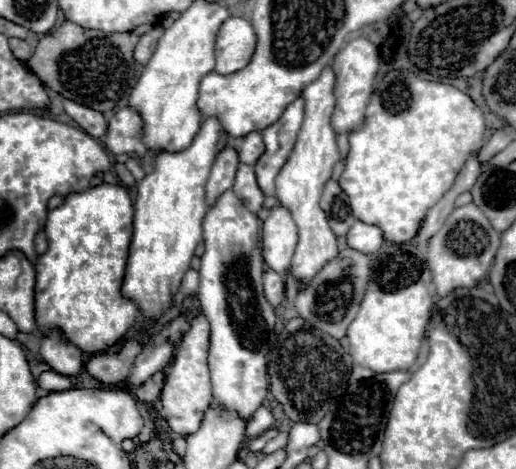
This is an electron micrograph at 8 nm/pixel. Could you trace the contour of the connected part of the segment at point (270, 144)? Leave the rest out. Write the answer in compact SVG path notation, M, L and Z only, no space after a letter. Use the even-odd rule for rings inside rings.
M297 98L275 124L271 124L261 132L265 152L261 160L257 160L255 164L255 176L265 196L275 196L275 176L283 168L285 160L293 150L297 132L301 128L301 120L303 120L303 98Z

